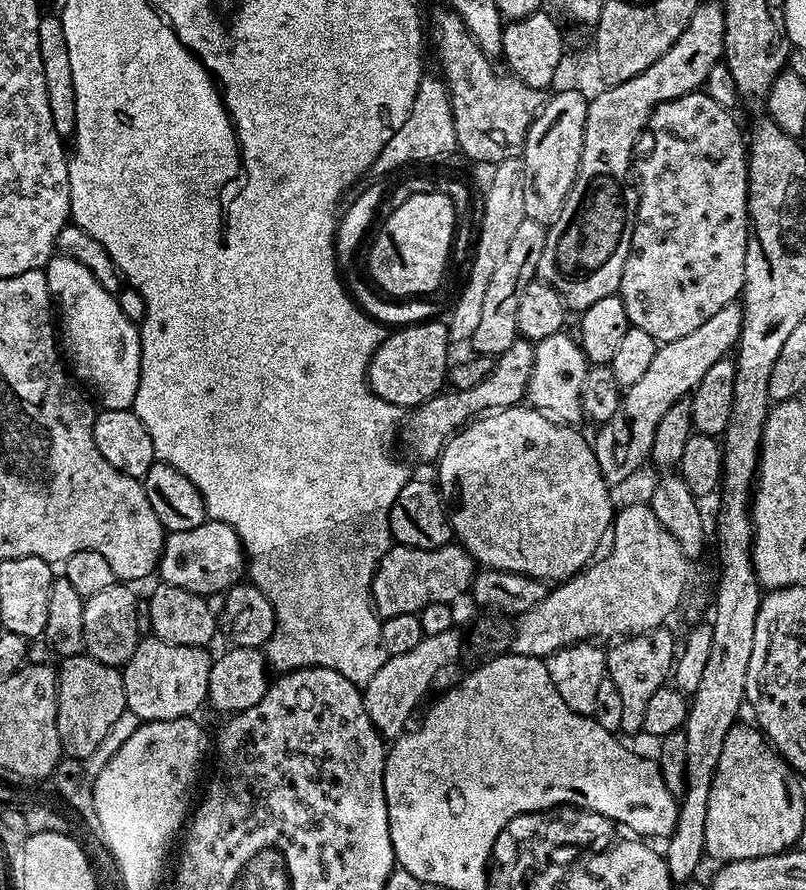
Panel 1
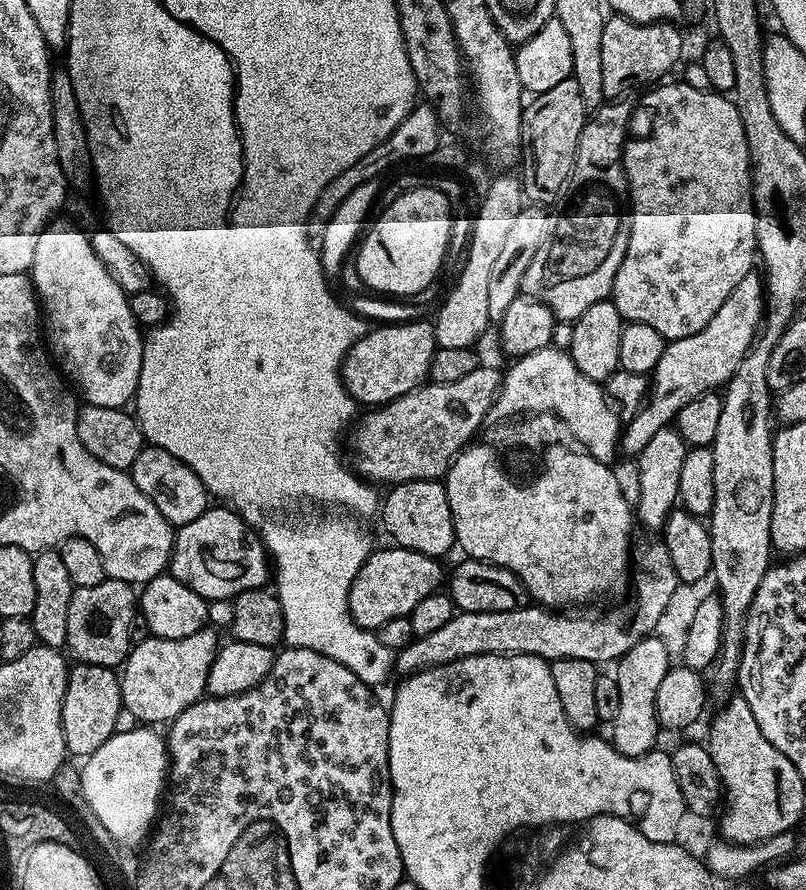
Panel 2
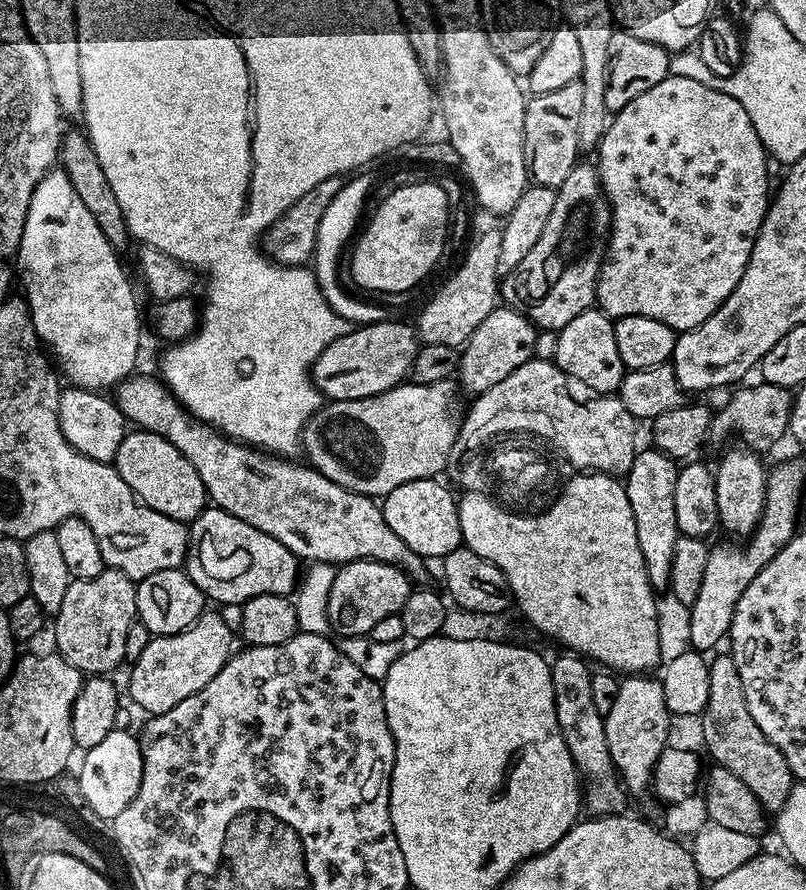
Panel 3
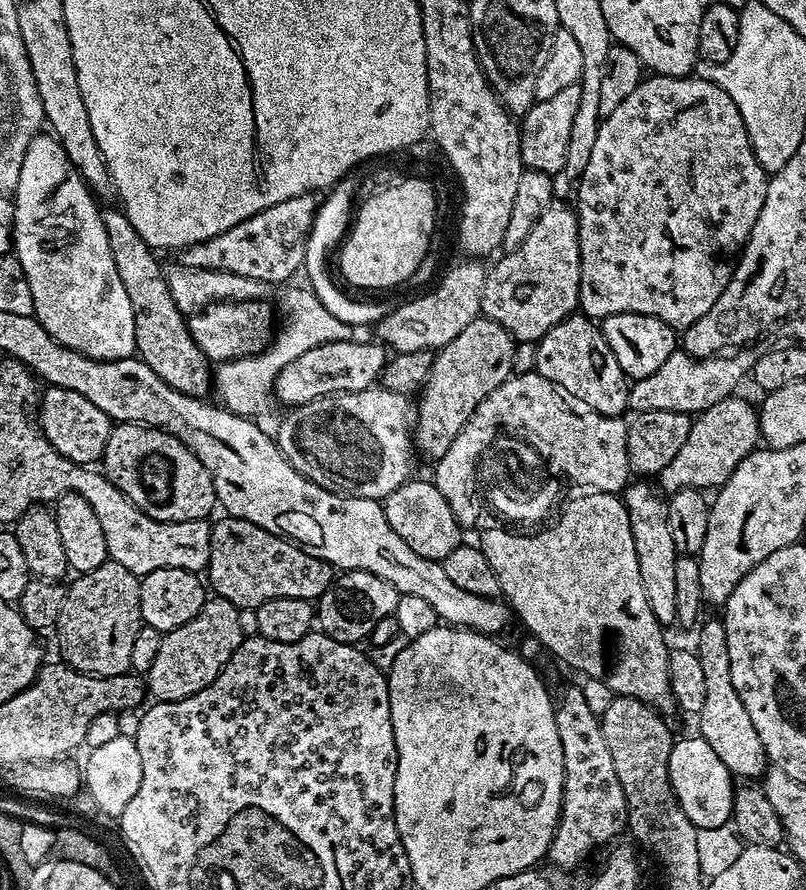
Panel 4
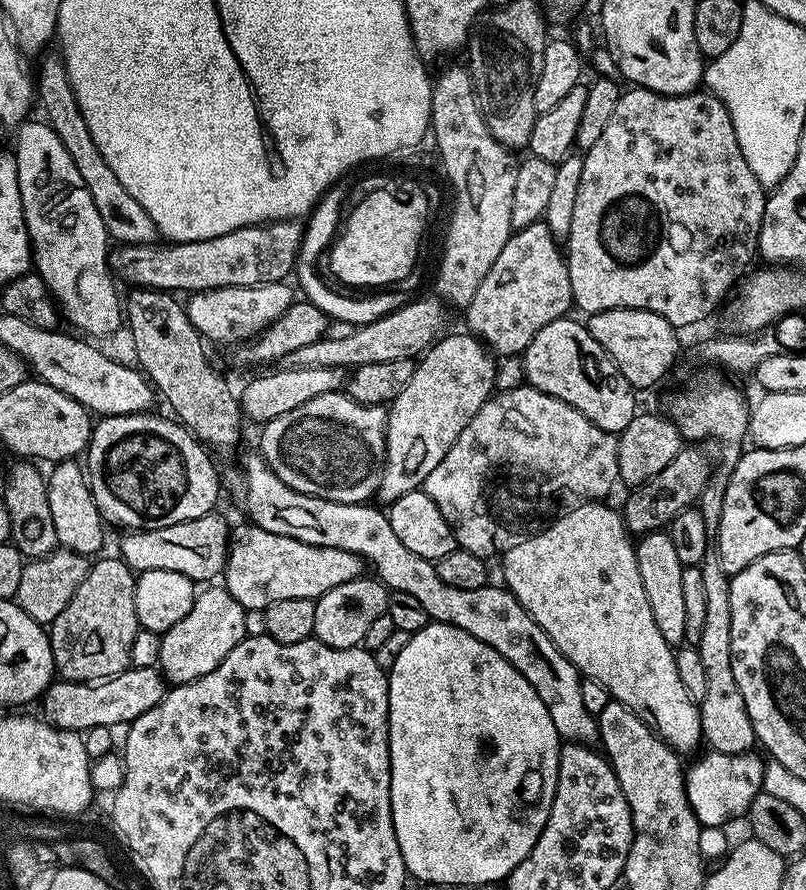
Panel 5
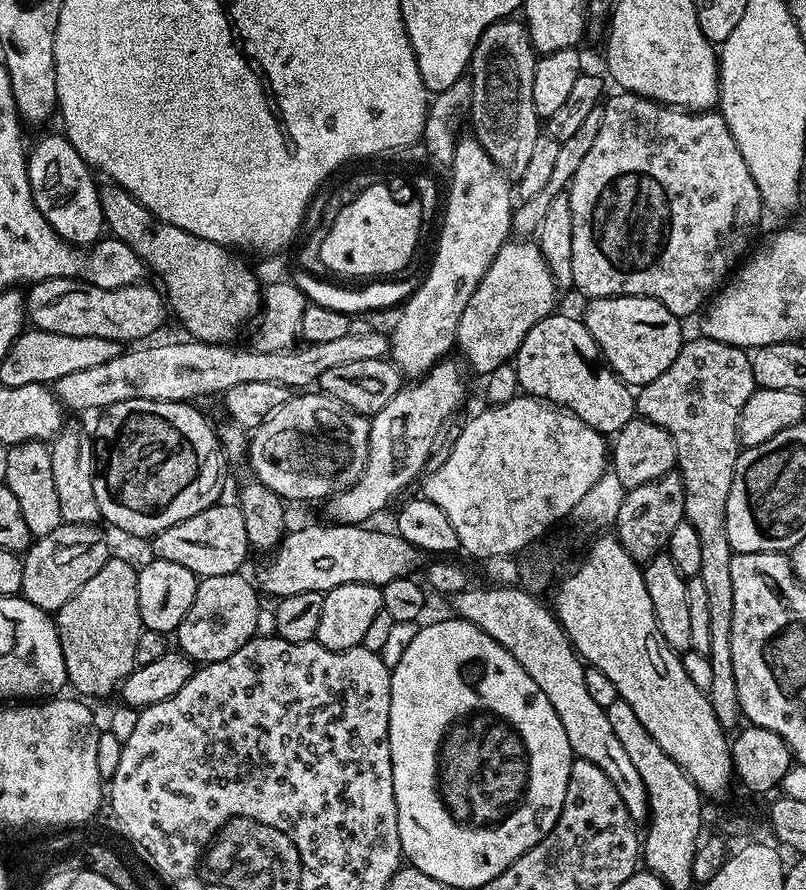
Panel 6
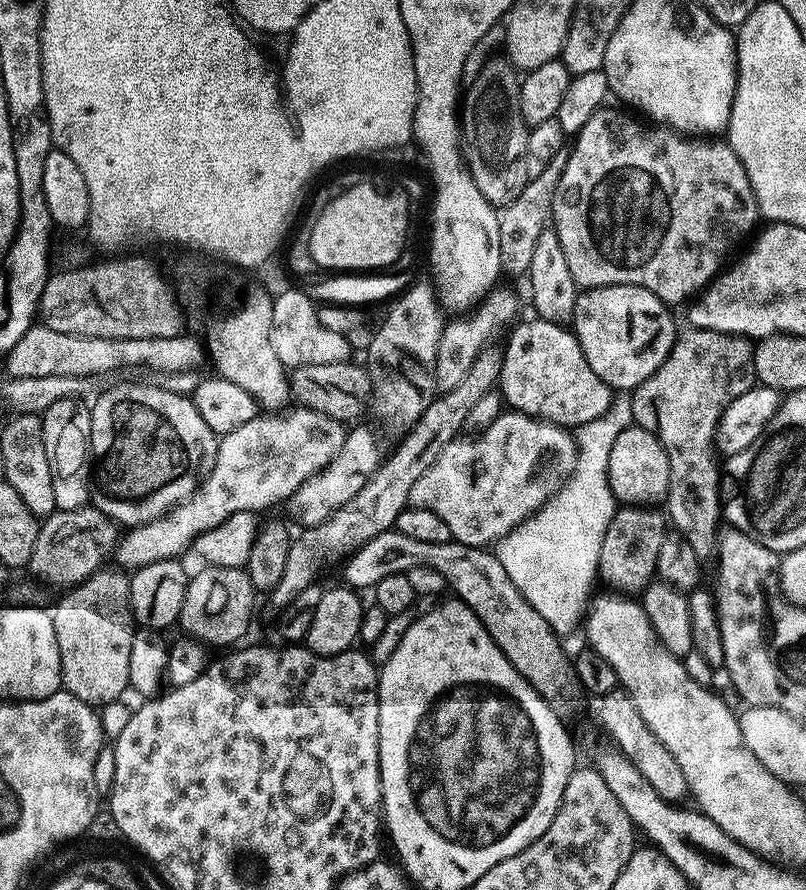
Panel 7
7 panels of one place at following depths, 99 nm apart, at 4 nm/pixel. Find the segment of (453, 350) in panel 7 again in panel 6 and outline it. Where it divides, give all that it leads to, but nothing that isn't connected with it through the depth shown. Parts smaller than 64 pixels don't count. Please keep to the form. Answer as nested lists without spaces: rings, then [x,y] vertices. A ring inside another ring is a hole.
[[[528,238],[509,239],[498,250],[494,262],[490,262],[482,282],[470,302],[466,302],[466,310],[462,310],[456,348],[464,355],[463,363],[481,374],[509,363],[522,346],[522,338],[526,338],[542,318],[553,315],[556,295],[556,279],[550,274],[540,247]]]

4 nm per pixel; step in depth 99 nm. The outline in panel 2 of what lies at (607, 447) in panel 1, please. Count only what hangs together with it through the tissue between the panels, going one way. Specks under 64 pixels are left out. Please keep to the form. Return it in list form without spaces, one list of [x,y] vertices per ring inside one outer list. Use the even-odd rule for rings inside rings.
[[[750,274],[742,278],[734,290],[730,290],[730,298],[722,302],[718,314],[714,314],[714,318],[710,318],[710,322],[706,322],[698,334],[665,343],[662,358],[658,358],[658,366],[650,374],[650,391],[646,403],[621,431],[618,448],[623,455],[625,452],[629,458],[639,456],[642,446],[646,446],[646,442],[650,442],[658,430],[669,427],[686,402],[694,402],[694,398],[704,392],[723,389],[734,370],[738,370],[738,362],[742,362],[756,339],[764,315],[765,299],[763,279],[759,275]]]

